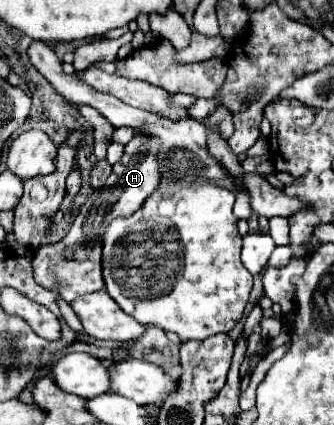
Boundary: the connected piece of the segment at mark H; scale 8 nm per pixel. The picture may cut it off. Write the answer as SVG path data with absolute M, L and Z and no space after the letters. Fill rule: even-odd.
M135 134L133 140L125 146L125 152L119 160L119 164L113 166L111 176L107 178L105 186L95 190L87 202L83 204L79 216L75 218L69 234L57 242L43 242L35 250L35 280L43 288L59 288L63 300L71 304L77 296L97 292L101 290L103 276L101 276L101 236L105 228L111 224L111 220L119 216L131 216L141 208L145 198L159 186L161 172L159 172L159 138L147 136L147 134ZM65 246L71 246L75 252L73 260L63 260Z

